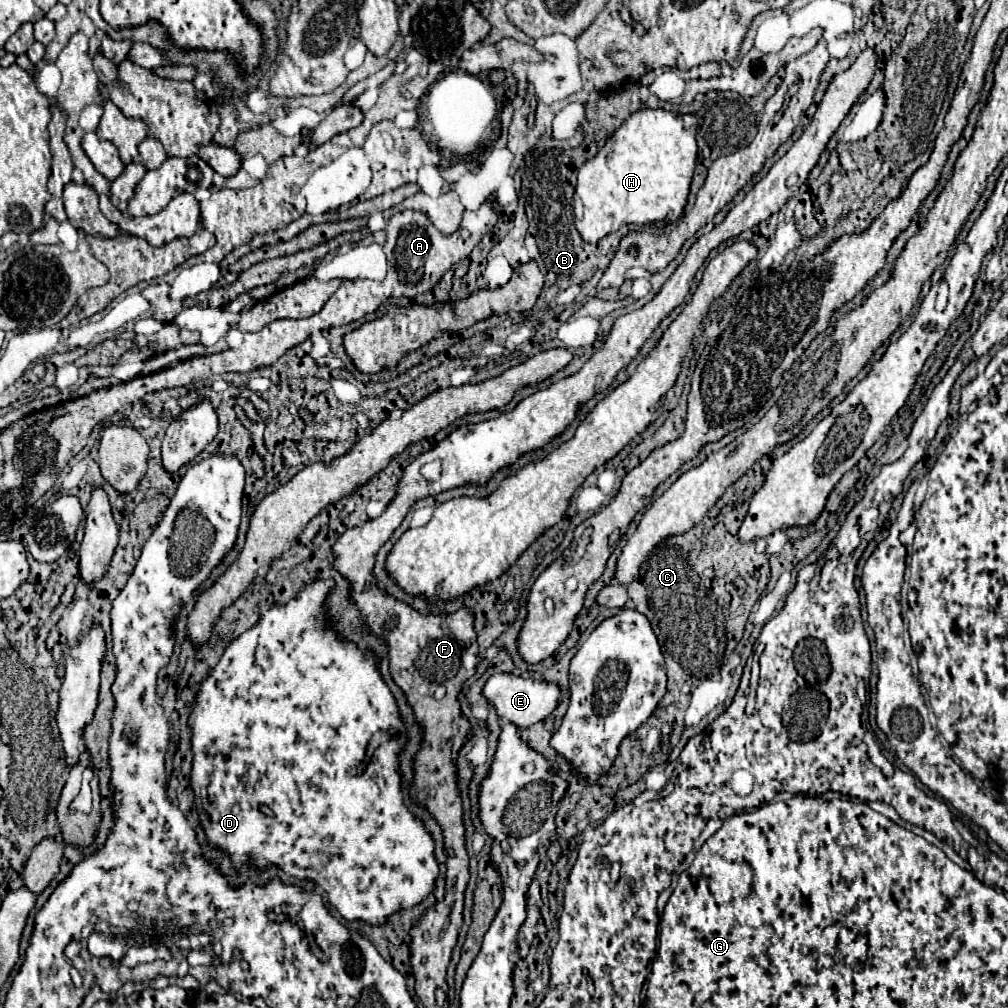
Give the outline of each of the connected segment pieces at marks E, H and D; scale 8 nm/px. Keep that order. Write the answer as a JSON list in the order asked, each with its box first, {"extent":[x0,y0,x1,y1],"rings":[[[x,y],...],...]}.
[{"extent":[482,674,560,730],"rings":[[[494,674],[488,678],[486,686],[482,688],[482,696],[496,710],[500,720],[506,720],[510,724],[516,724],[516,728],[526,730],[528,726],[532,726],[552,714],[552,710],[558,706],[560,688],[556,684],[548,684],[548,682],[540,682],[540,680],[530,680],[530,678],[524,680],[514,674]]]},{"extent":[574,110,698,244],"rings":[[[638,110],[604,144],[596,158],[578,170],[574,226],[582,240],[596,244],[624,224],[676,222],[684,212],[698,160],[696,116],[668,110]]]},{"extent":[190,580,438,924],"rings":[[[316,580],[310,582],[296,600],[274,606],[260,618],[256,626],[240,634],[234,642],[228,644],[224,650],[220,662],[212,668],[208,680],[200,686],[196,708],[190,714],[190,728],[192,728],[192,790],[196,796],[196,806],[200,812],[200,822],[204,826],[204,832],[208,836],[208,842],[224,848],[232,864],[240,868],[244,862],[254,860],[260,868],[266,868],[268,864],[280,866],[286,874],[294,878],[310,878],[314,880],[328,896],[328,902],[346,918],[346,920],[364,920],[368,924],[382,924],[392,912],[416,906],[422,902],[434,888],[434,880],[438,876],[438,862],[434,860],[434,840],[424,830],[424,824],[416,820],[408,808],[402,802],[400,792],[400,774],[396,772],[398,752],[404,748],[404,738],[400,742],[390,742],[394,736],[400,736],[404,732],[404,724],[398,714],[396,700],[388,686],[384,684],[380,672],[376,670],[374,662],[376,658],[368,652],[358,650],[350,642],[342,642],[332,628],[326,628],[326,614],[322,610],[322,604],[332,590],[334,580]]]}]

